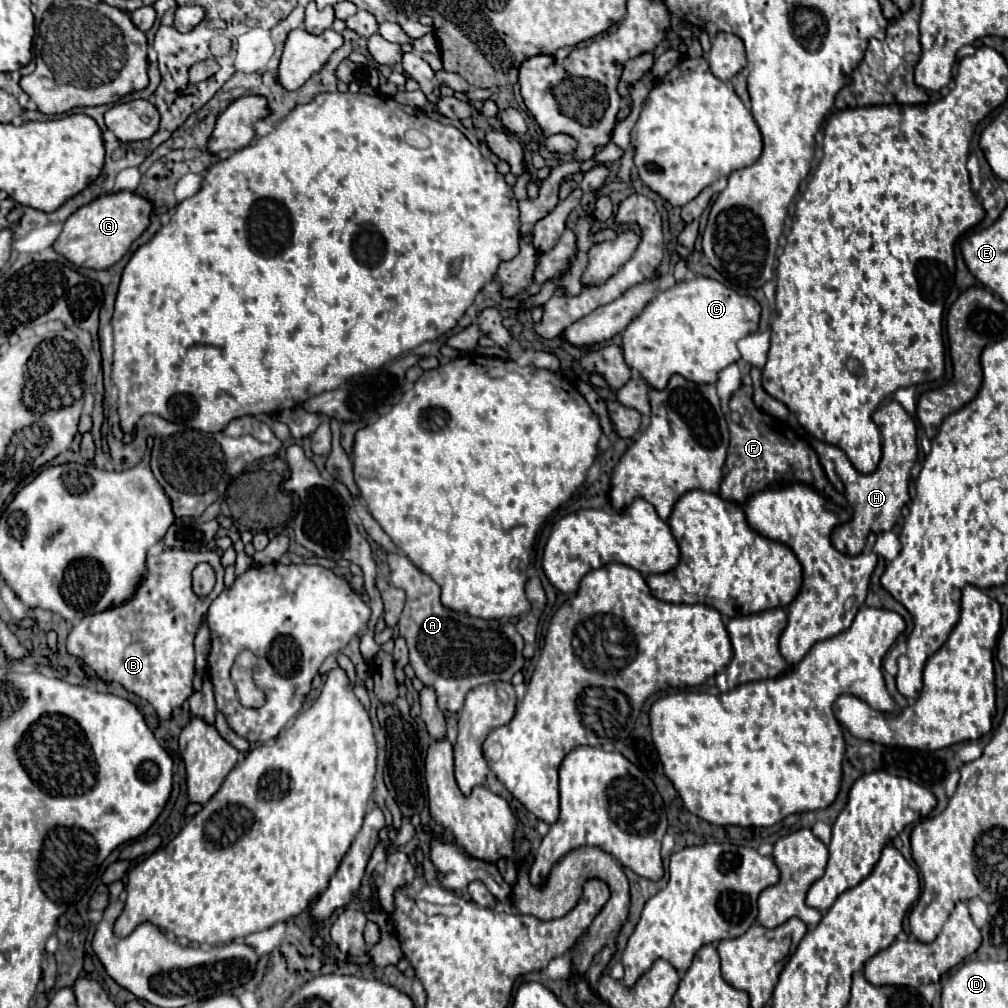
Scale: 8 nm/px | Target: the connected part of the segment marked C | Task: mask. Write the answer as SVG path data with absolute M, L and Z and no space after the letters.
M693 276L689 280L677 282L673 288L657 292L655 298L643 308L643 312L631 320L631 324L623 332L623 356L627 366L639 370L639 374L657 390L663 390L673 374L681 374L683 378L689 378L697 384L715 384L717 374L725 366L741 358L737 340L757 332L759 314L761 306L755 298L737 294L735 290L723 286L713 278Z

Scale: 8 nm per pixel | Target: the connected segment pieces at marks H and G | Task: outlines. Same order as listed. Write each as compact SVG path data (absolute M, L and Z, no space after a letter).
M895 400L883 402L873 412L871 418L879 426L882 440L881 462L879 462L877 470L871 472L871 474L857 472L853 468L853 464L849 462L849 458L845 456L845 452L839 450L837 446L831 446L827 442L811 438L811 446L819 454L819 460L821 460L823 468L829 470L827 474L837 474L841 478L847 502L853 506L853 518L847 524L835 526L835 530L831 534L833 546L839 552L849 554L849 556L857 556L863 550L865 538L867 538L869 532L877 534L877 532L885 532L885 530L893 530L895 528L903 506L909 502L909 472L911 472L911 466L917 460L917 438L915 438L917 430L915 430L915 422L903 410L903 406L899 402L895 402Z
M133 192L99 196L67 218L63 232L53 242L53 250L75 264L75 268L107 270L115 262L119 262L127 254L131 244L145 232L145 228L149 226L151 210L151 202Z

